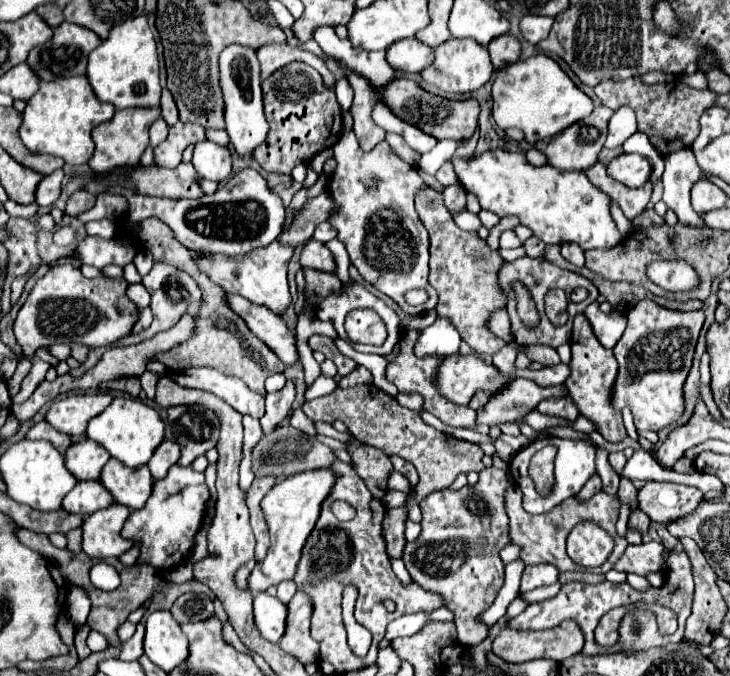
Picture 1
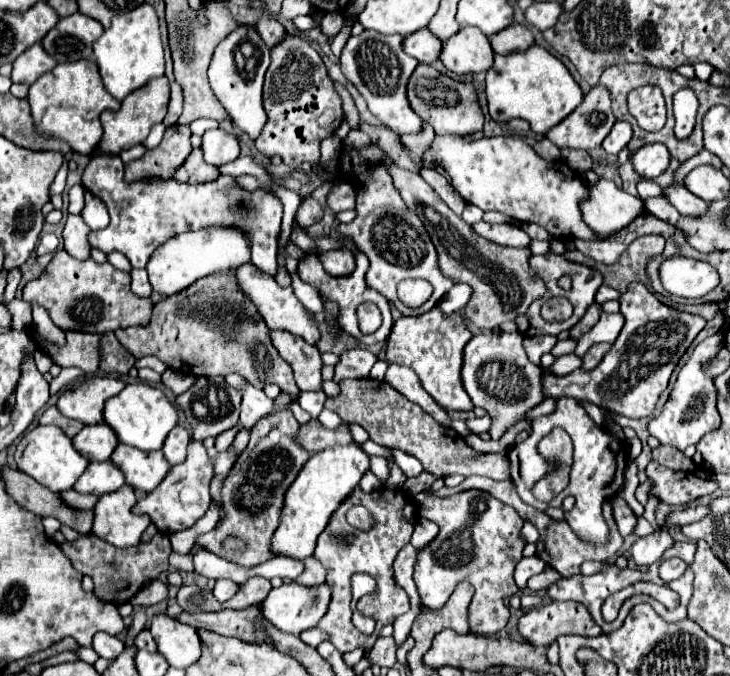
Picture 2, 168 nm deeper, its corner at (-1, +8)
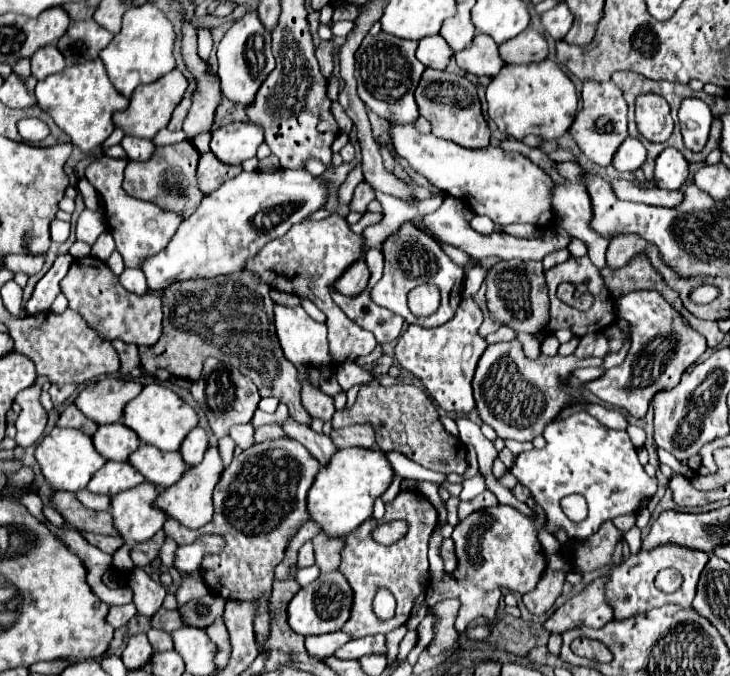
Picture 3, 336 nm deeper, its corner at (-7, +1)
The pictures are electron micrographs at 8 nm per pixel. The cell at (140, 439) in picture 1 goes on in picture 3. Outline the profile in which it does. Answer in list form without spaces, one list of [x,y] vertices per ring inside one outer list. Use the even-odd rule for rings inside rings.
[[[151,383],[151,385],[145,385],[143,391],[125,405],[123,425],[133,429],[143,445],[153,445],[161,451],[177,451],[179,445],[183,443],[185,435],[197,425],[197,413],[169,387]]]

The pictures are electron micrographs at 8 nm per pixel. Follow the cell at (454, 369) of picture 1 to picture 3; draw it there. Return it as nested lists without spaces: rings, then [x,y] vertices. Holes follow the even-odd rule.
[[[519,341],[495,343],[485,349],[477,363],[473,377],[473,393],[477,411],[483,423],[491,425],[501,439],[515,441],[533,441],[543,433],[543,427],[551,423],[565,405],[573,401],[583,401],[581,395],[567,385],[571,371],[579,367],[599,367],[603,359],[577,359],[577,357],[545,357],[527,359]],[[559,381],[565,381],[565,387],[559,387]]]

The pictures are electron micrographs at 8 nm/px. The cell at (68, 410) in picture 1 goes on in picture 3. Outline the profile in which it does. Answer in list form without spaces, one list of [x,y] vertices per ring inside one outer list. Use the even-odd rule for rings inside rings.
[[[107,377],[99,381],[99,385],[87,385],[73,403],[97,425],[119,423],[123,417],[125,403],[137,397],[141,389],[143,385],[139,381]]]

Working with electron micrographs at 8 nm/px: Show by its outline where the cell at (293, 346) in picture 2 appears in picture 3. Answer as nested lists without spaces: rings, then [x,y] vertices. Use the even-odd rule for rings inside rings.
[[[309,377],[303,379],[303,391],[301,391],[301,399],[303,399],[303,407],[307,409],[309,415],[319,417],[323,421],[329,421],[335,413],[335,405],[333,405],[333,397],[323,393],[319,387],[315,387]]]

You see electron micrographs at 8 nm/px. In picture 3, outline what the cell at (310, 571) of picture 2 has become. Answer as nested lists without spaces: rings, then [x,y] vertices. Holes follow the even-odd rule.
[[[317,535],[311,539],[315,543],[315,563],[321,573],[339,569],[339,551],[343,547],[343,539],[327,539],[325,535]]]

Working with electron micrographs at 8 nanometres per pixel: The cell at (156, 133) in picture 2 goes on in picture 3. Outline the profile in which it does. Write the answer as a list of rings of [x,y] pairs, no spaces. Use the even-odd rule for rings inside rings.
[[[123,137],[121,145],[127,151],[129,159],[139,159],[139,161],[151,159],[151,155],[155,153],[155,147],[157,147],[153,143],[153,139],[137,139],[137,137]]]

